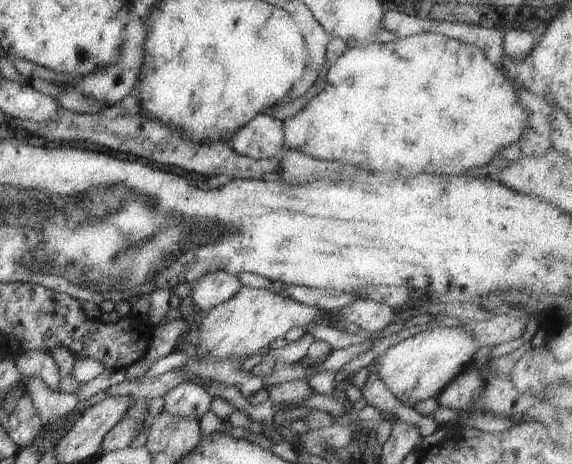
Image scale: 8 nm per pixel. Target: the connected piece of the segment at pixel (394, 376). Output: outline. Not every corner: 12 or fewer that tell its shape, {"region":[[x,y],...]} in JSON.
{"region":[[436,326],[379,353],[379,379],[403,404],[436,398],[479,344]]}

